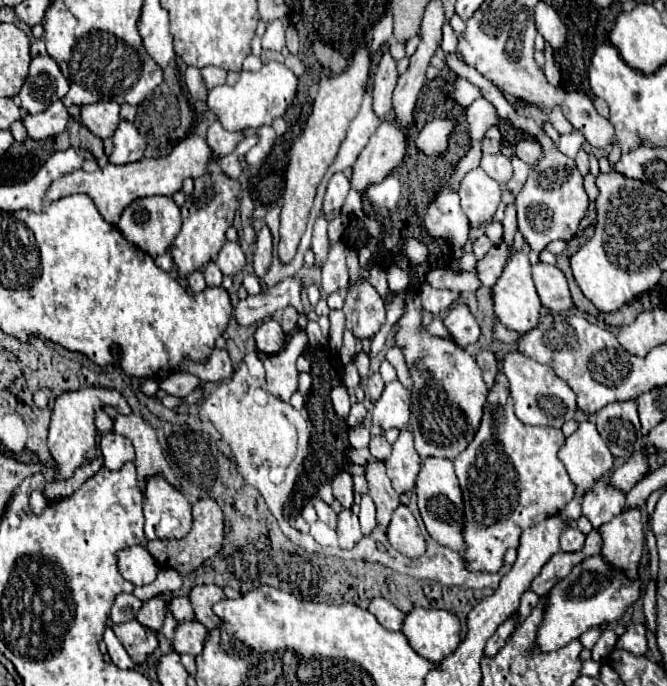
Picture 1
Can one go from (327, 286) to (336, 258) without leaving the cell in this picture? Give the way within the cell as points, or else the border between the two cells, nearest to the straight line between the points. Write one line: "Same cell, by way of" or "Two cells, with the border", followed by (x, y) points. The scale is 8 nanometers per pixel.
Same cell, by way of (336, 271)

